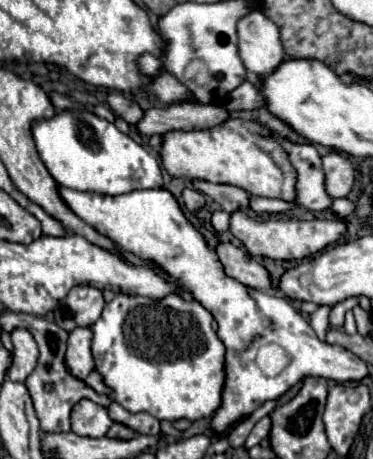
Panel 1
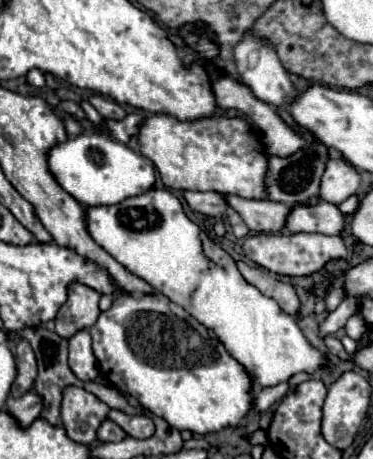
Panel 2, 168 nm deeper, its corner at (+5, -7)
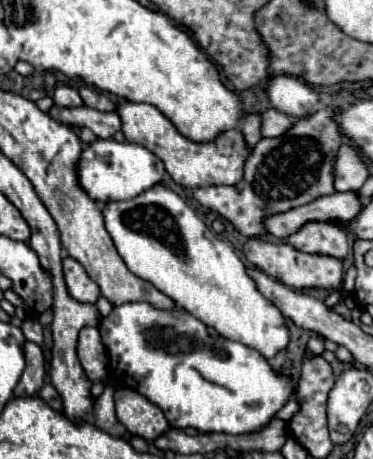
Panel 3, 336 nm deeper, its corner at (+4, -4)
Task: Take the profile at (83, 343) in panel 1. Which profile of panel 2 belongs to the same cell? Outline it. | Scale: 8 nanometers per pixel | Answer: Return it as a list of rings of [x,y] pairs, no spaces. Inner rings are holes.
[[[79,330],[69,338],[69,368],[83,382],[95,380],[99,376],[97,358],[93,354],[91,336],[87,330]]]

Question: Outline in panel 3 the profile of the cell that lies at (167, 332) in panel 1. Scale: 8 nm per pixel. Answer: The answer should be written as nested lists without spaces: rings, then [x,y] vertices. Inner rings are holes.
[[[124,303],[100,323],[108,349],[108,375],[158,405],[170,427],[194,427],[202,433],[252,433],[262,429],[292,395],[292,383],[270,369],[254,349],[212,337],[208,327],[188,311],[158,309],[150,303]]]

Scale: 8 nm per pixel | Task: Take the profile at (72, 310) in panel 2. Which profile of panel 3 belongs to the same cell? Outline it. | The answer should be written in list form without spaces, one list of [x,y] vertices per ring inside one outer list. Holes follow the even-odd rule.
[[[72,257],[64,259],[64,279],[66,279],[66,287],[72,299],[80,303],[90,303],[90,305],[98,301],[100,287],[86,275],[84,267]]]

